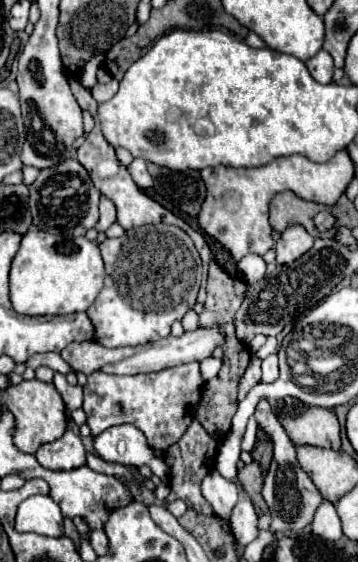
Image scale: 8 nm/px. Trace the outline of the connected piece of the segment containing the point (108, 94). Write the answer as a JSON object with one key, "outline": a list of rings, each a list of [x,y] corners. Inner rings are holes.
{"outline":[[[111,79],[109,83],[103,83],[103,85],[95,85],[91,89],[91,95],[97,99],[97,103],[103,103],[107,99],[111,99],[119,89],[119,81],[117,79]]]}

